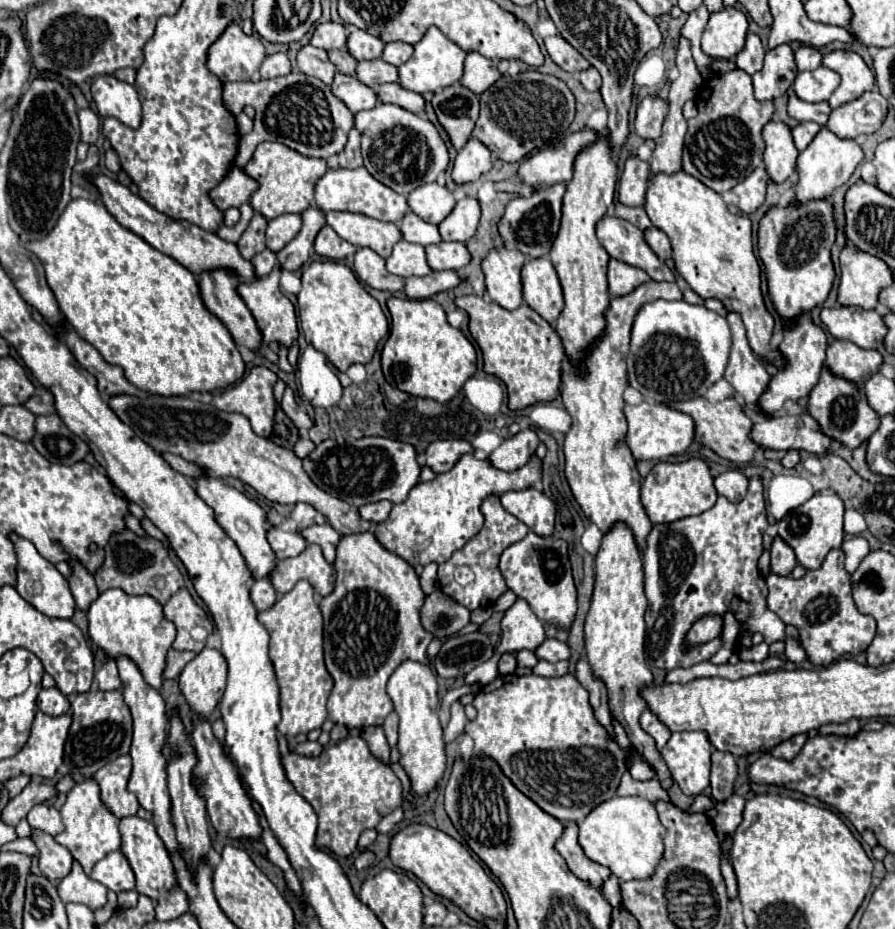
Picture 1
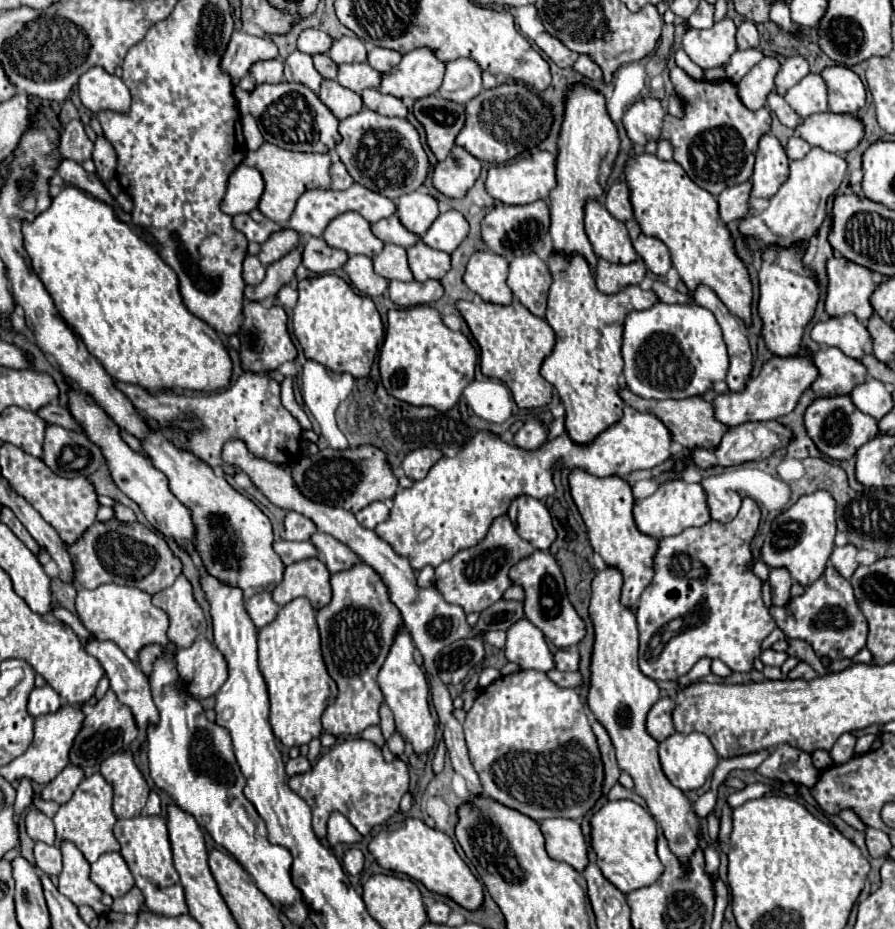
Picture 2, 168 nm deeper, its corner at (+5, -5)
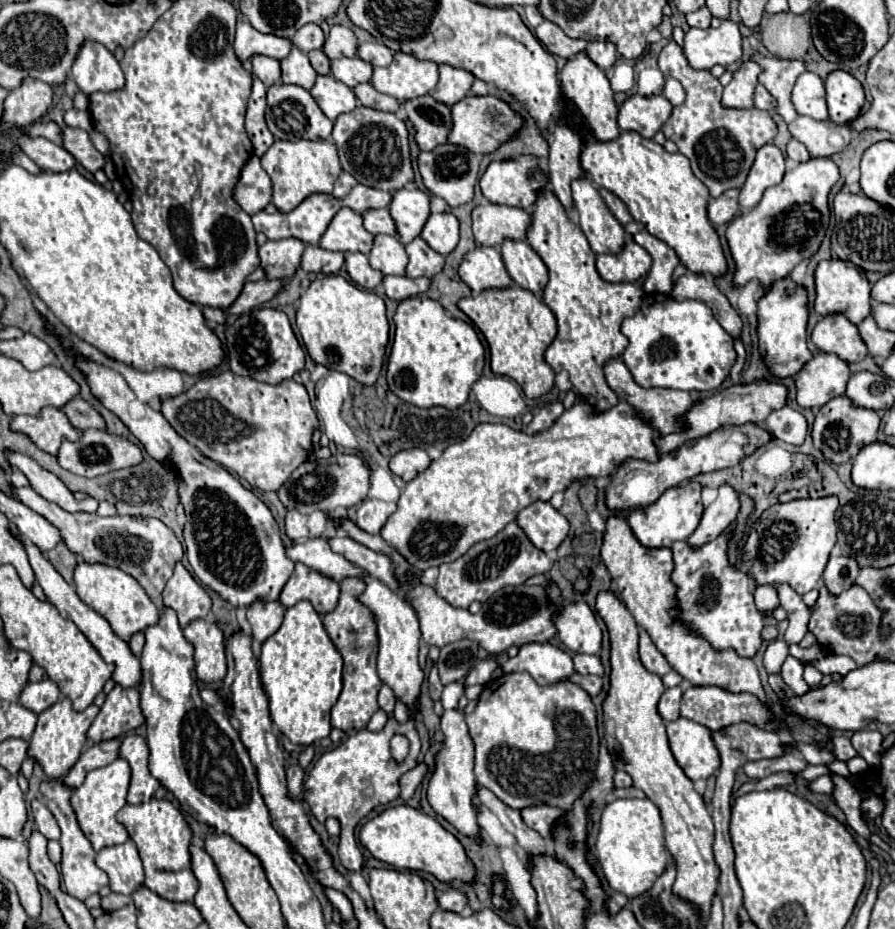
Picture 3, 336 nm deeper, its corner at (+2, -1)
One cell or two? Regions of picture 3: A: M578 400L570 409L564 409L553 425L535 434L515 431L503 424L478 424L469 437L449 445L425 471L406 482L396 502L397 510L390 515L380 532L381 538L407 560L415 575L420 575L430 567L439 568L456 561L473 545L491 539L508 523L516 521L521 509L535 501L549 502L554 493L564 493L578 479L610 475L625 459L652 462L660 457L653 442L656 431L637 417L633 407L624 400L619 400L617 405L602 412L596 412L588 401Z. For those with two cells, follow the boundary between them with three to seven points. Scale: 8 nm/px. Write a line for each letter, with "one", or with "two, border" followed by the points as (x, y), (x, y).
A: one

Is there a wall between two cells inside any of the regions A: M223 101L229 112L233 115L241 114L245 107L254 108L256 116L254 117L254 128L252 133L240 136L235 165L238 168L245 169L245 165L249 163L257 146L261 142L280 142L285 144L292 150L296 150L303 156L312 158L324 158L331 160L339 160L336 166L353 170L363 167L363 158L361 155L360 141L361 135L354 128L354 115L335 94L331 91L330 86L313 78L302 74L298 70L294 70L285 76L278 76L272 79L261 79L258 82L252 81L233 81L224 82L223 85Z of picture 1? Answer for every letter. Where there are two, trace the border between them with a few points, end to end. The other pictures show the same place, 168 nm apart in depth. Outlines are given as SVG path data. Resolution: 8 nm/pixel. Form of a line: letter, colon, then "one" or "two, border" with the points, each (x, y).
A: two, border (353, 127), (348, 132), (346, 142), (335, 157)

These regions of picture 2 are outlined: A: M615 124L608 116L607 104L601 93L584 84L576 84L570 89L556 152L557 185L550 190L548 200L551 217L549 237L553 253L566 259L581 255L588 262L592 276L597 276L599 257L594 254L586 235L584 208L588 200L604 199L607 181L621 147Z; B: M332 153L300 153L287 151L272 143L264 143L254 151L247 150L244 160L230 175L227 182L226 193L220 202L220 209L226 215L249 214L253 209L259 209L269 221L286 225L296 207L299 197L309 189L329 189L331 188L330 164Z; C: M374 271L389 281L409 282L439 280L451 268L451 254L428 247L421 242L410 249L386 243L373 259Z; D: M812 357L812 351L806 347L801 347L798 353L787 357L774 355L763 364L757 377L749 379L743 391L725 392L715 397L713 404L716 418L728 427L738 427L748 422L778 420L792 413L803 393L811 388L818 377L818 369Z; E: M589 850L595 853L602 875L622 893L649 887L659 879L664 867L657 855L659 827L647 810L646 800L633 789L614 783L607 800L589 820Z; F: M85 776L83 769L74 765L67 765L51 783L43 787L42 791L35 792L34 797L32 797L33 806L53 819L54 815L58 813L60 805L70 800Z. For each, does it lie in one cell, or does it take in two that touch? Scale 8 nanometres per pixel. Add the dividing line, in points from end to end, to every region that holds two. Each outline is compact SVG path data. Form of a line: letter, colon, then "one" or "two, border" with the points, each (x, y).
A: one
B: two, border (242, 162), (253, 166), (261, 174), (263, 180), (264, 186), (257, 202), (257, 208)
C: two, border (407, 249), (407, 264), (414, 279)
D: one
E: two, border (607, 800), (630, 798), (646, 809)
F: two, border (38, 791), (37, 793), (40, 798), (54, 800), (60, 804)

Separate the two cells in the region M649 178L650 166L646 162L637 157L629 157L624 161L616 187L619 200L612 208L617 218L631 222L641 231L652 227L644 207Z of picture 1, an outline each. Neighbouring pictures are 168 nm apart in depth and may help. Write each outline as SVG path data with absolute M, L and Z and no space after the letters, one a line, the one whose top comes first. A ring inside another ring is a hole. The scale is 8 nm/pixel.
M637 157L624 161L616 187L618 202L624 206L644 207L650 166Z
M617 201L612 208L612 212L617 218L622 218L622 220L631 222L631 224L637 226L641 231L652 227L652 222L649 220L649 216L647 216L647 213L645 212L645 207L624 206L624 204Z

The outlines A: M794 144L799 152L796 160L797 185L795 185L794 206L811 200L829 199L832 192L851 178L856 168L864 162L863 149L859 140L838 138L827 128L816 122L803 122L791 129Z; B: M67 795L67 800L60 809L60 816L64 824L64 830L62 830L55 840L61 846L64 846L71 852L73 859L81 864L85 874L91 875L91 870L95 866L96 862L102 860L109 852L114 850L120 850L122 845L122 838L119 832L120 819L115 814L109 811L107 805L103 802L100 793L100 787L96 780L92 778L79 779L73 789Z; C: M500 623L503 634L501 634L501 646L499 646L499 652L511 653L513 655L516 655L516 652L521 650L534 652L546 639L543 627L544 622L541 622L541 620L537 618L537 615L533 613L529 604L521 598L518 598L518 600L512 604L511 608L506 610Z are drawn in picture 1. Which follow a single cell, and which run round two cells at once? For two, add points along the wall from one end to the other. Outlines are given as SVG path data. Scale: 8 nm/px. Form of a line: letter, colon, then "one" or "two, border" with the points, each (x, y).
A: two, border (822, 127), (811, 140), (800, 153)
B: one
C: one

